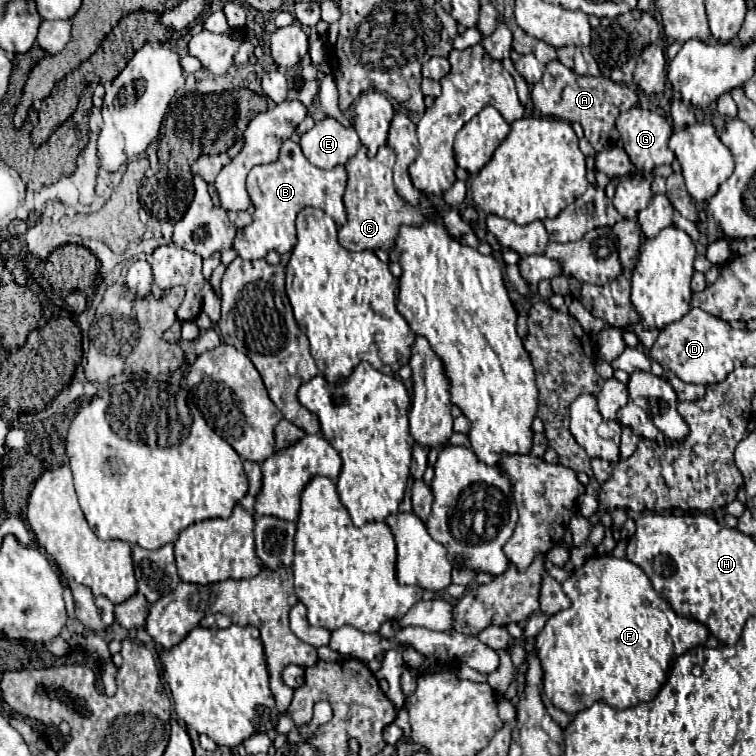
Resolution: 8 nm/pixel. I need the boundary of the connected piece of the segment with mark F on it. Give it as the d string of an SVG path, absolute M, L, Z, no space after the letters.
M593 555L583 563L581 569L567 577L563 591L571 599L571 607L555 613L535 641L537 657L543 669L543 693L567 715L577 715L595 701L603 701L615 709L629 709L643 701L651 701L667 681L667 673L675 657L697 645L703 645L709 637L709 631L703 627L703 623L679 617L651 587L647 575L629 559Z

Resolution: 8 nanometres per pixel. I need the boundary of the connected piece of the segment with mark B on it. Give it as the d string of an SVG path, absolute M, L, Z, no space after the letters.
M291 139L283 141L279 159L275 163L267 163L267 165L255 165L249 171L247 177L247 191L251 197L251 203L255 207L253 211L253 223L239 229L233 241L233 249L237 251L237 255L241 259L261 259L265 257L269 251L277 251L277 253L287 253L295 247L295 217L303 207L319 207L319 209L331 209L331 219L335 219L335 223L341 227L347 221L347 213L343 207L343 191L345 191L345 183L347 183L347 171L343 165L333 167L329 171L315 167L313 163L307 161L307 157L301 153L299 143L293 143Z

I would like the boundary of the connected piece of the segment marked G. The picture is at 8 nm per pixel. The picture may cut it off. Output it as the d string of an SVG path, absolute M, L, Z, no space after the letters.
M631 107L629 111L623 111L617 117L617 129L621 133L621 145L637 169L651 171L657 165L671 165L671 161L675 159L673 151L667 147L667 141L671 137L671 125L667 123L665 117L651 113L647 109Z

